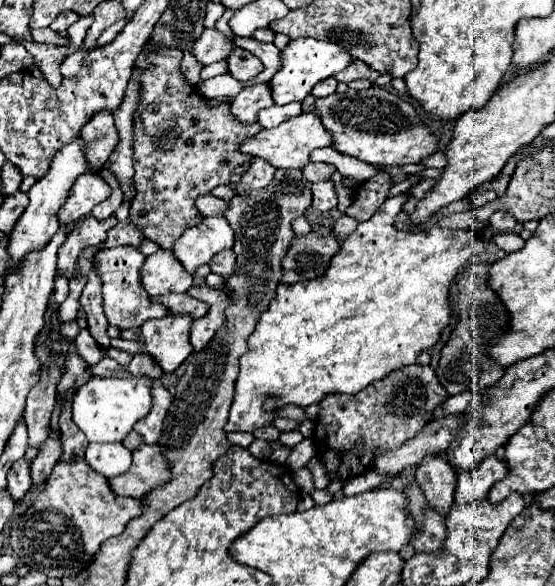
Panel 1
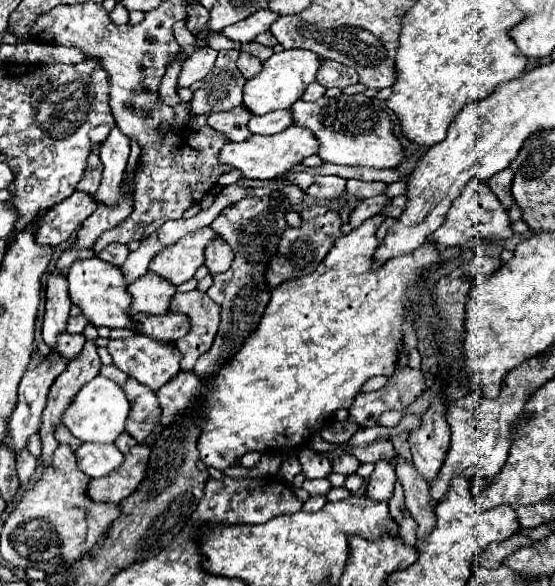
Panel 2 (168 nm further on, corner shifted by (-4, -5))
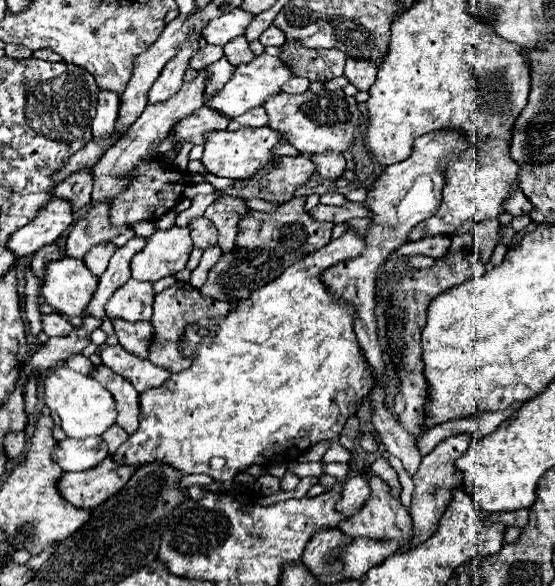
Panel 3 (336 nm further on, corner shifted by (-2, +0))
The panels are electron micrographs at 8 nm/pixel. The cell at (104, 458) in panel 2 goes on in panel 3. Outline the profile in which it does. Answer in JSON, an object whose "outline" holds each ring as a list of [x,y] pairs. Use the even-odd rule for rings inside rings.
{"outline":[[[65,438],[55,444],[51,460],[63,470],[63,472],[77,472],[77,470],[89,470],[101,460],[109,456],[107,444],[101,438]]]}

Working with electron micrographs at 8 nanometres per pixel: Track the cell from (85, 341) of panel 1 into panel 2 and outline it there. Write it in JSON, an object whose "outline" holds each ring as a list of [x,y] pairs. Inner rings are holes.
{"outline":[[[63,333],[63,337],[59,337],[59,353],[63,353],[63,357],[67,359],[75,359],[79,355],[79,351],[85,345],[85,337],[83,335],[71,335],[71,333]]]}

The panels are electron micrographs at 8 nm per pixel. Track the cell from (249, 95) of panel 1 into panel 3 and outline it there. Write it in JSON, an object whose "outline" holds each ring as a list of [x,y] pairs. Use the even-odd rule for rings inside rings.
{"outline":[[[199,108],[195,110],[191,116],[179,120],[169,136],[175,138],[175,148],[185,144],[185,142],[191,142],[191,144],[203,144],[203,136],[207,132],[213,132],[213,130],[225,130],[225,124],[229,120],[225,120],[225,116],[217,116],[217,112],[213,112],[211,108]]]}

